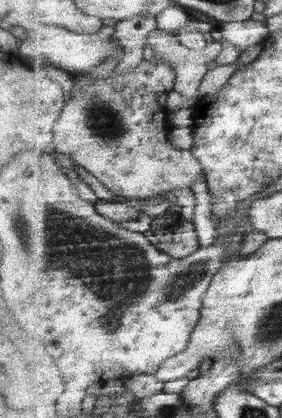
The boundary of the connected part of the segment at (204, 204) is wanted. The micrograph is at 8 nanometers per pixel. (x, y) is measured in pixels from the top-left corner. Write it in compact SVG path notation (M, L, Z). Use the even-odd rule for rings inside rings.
M200 180L191 188L196 195L196 209L192 220L198 231L201 248L208 248L214 244L217 236L217 224L212 211L212 195L207 180Z

